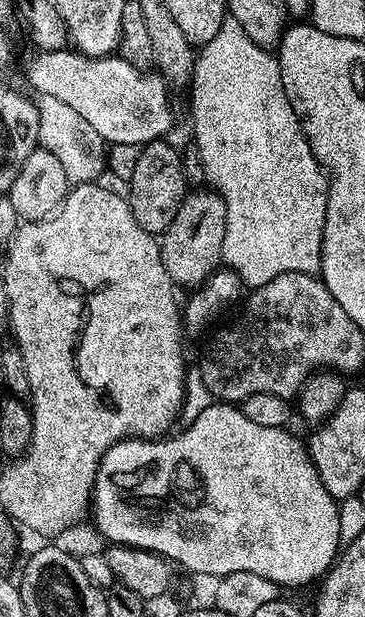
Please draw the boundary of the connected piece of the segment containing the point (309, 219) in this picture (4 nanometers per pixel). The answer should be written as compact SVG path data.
M234 20L224 21L223 27L211 40L198 51L194 73L199 73L195 82L195 96L191 100L191 114L195 117L195 146L199 149L199 158L203 161L203 170L212 187L219 191L225 200L225 244L223 245L222 261L239 275L240 281L248 287L263 286L273 276L285 272L301 272L302 274L315 274L319 270L321 248L323 247L323 233L325 232L325 208L327 207L327 183L329 175L323 163L317 160L313 148L303 130L303 123L295 115L291 101L285 96L285 88L281 84L279 59L268 47L255 42L245 28Z

